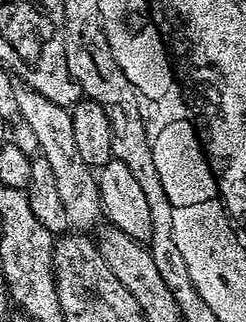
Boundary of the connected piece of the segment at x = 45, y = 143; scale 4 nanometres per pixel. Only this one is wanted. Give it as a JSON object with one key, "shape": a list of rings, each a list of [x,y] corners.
{"shape":[[[28,88],[17,91],[19,100],[20,121],[26,122],[33,133],[32,141],[37,142],[40,157],[51,164],[51,172],[55,176],[55,184],[59,187],[59,197],[63,199],[63,208],[67,208],[67,220],[70,227],[77,232],[92,231],[100,217],[101,200],[97,191],[97,176],[94,167],[83,164],[83,156],[79,156],[79,148],[75,148],[75,131],[71,128],[71,116],[64,106],[55,104],[55,100],[47,100],[39,92]]]}

